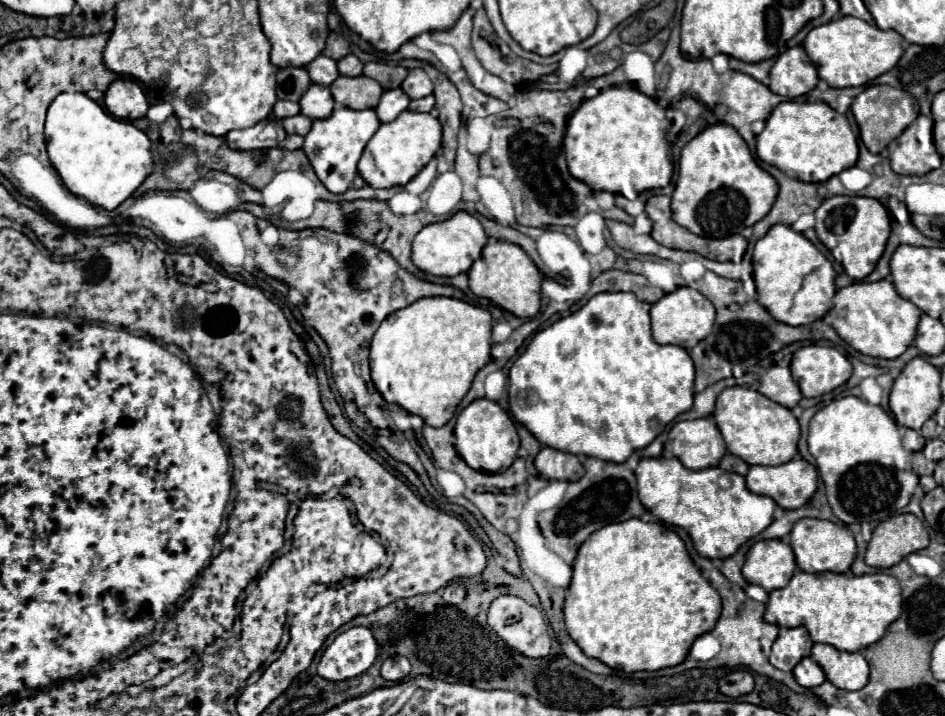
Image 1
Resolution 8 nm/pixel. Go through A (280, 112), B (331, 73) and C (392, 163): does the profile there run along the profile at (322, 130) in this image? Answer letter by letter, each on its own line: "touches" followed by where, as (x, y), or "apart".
A: apart
B: apart
C: touches (365, 146)

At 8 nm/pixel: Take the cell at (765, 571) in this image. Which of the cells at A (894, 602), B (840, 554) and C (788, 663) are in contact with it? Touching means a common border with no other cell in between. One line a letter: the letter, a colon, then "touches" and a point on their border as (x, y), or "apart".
A: touches (786, 584)
B: touches (793, 552)
C: apart

